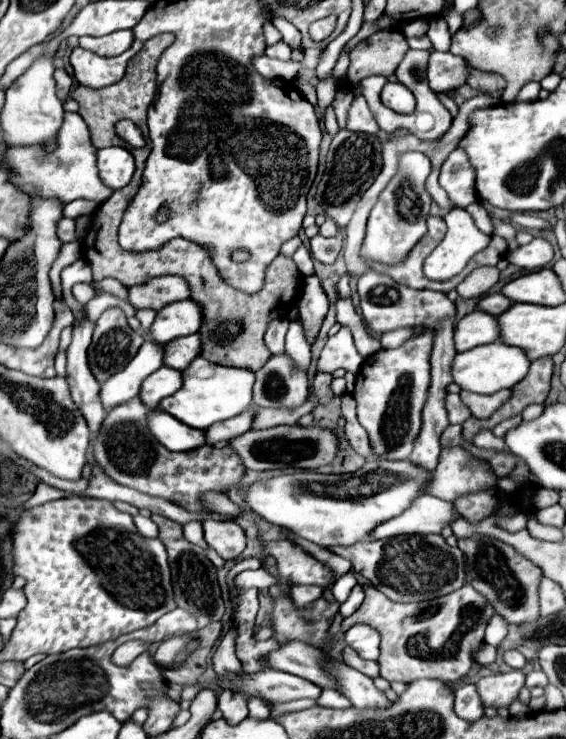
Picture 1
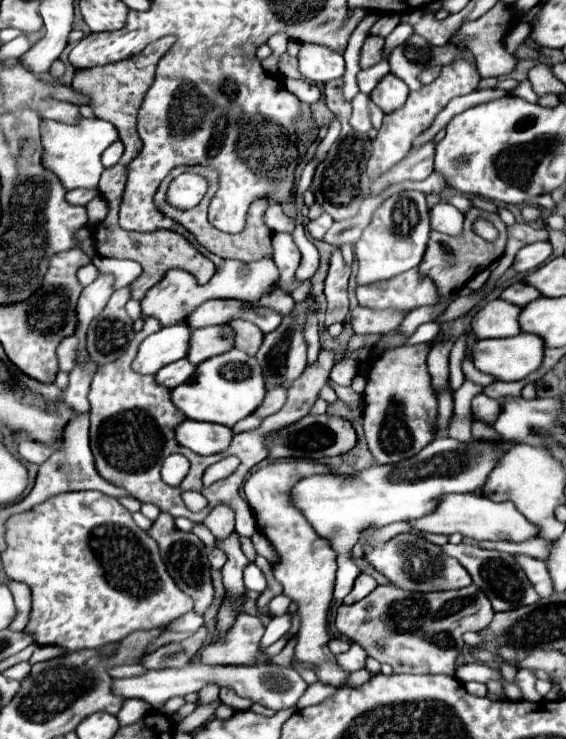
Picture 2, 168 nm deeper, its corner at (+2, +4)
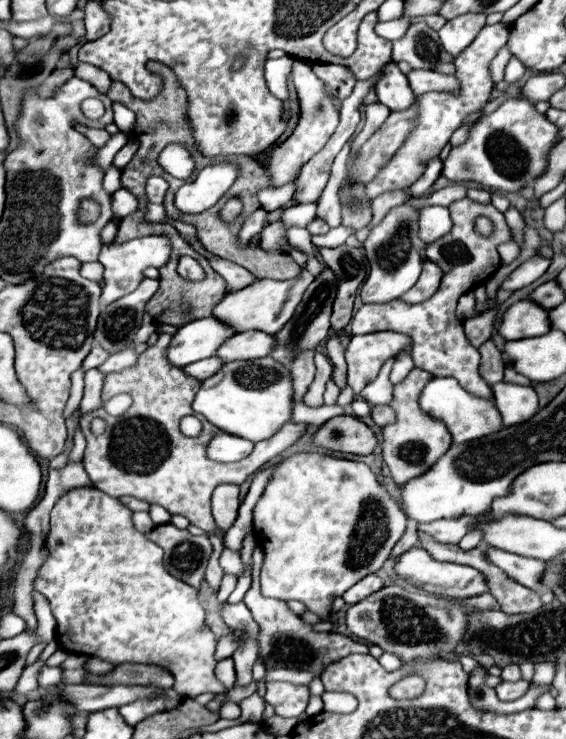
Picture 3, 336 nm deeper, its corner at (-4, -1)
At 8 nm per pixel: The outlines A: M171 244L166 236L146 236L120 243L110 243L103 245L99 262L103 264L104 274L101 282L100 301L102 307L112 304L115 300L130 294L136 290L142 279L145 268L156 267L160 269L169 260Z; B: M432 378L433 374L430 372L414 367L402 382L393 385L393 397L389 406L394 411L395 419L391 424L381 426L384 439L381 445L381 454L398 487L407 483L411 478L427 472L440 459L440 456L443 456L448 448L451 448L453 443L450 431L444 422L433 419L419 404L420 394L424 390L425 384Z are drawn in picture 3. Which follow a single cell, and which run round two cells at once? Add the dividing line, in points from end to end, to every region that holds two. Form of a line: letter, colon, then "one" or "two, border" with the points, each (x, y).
A: one
B: one

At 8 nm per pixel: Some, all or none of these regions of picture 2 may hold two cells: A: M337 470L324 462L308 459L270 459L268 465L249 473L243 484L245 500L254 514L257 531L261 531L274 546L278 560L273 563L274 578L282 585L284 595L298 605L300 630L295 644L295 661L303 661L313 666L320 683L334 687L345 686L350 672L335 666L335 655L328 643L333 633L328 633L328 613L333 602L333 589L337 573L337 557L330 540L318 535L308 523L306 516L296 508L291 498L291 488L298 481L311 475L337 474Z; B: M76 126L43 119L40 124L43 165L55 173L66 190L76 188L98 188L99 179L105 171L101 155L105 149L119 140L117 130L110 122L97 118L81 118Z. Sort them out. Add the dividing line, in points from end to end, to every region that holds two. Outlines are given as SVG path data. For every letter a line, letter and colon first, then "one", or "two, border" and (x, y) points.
A: one
B: one

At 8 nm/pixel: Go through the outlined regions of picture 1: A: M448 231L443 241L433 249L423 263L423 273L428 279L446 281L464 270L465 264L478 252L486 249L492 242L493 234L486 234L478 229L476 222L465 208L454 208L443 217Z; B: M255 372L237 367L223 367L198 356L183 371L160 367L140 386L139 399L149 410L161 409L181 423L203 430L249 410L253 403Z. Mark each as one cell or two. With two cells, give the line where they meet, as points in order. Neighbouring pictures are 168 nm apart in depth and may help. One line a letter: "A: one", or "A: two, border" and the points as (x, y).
A: one
B: two, border (181, 371), (179, 387), (171, 394), (165, 396), (158, 403), (159, 407)

